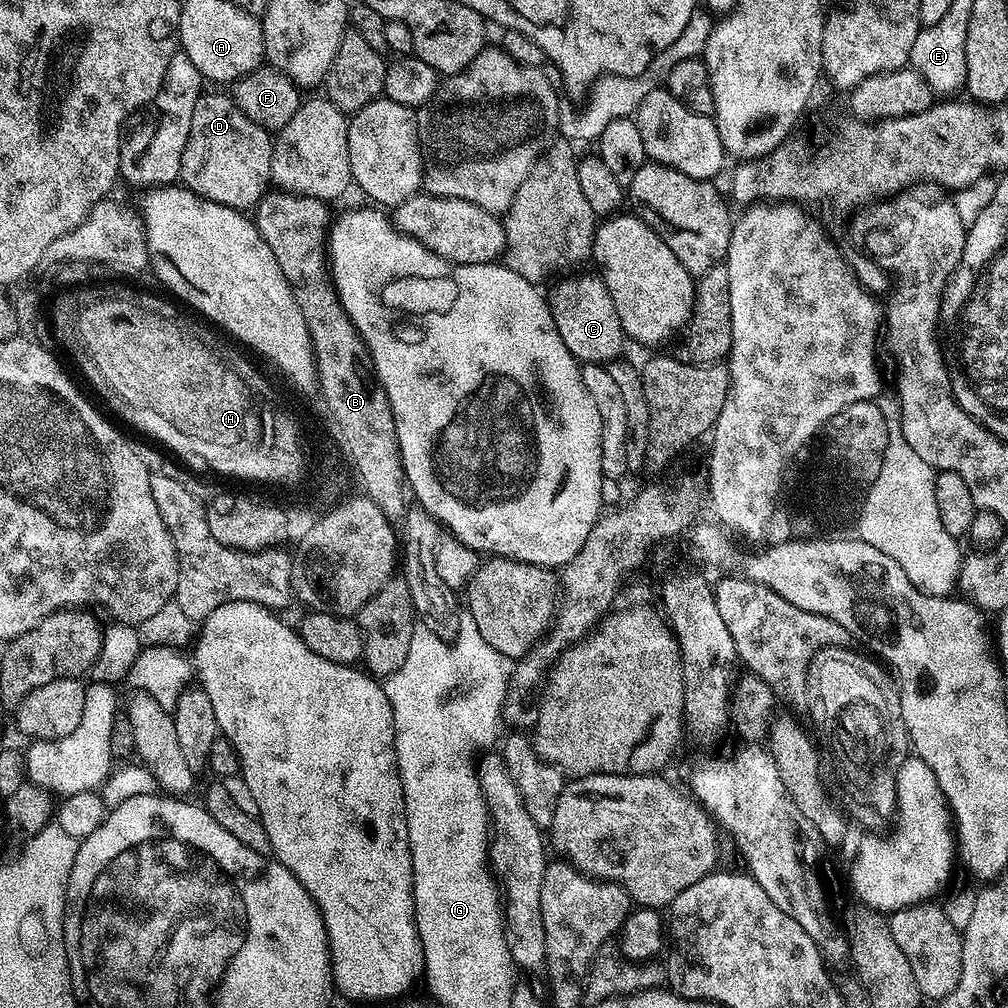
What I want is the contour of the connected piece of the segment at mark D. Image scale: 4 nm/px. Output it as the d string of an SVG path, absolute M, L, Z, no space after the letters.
M201 94L194 106L194 122L190 122L190 138L186 138L186 150L182 150L182 170L180 180L183 187L210 202L230 206L237 210L252 210L270 188L272 178L273 137L262 126L250 122L246 114L231 95L208 96Z

